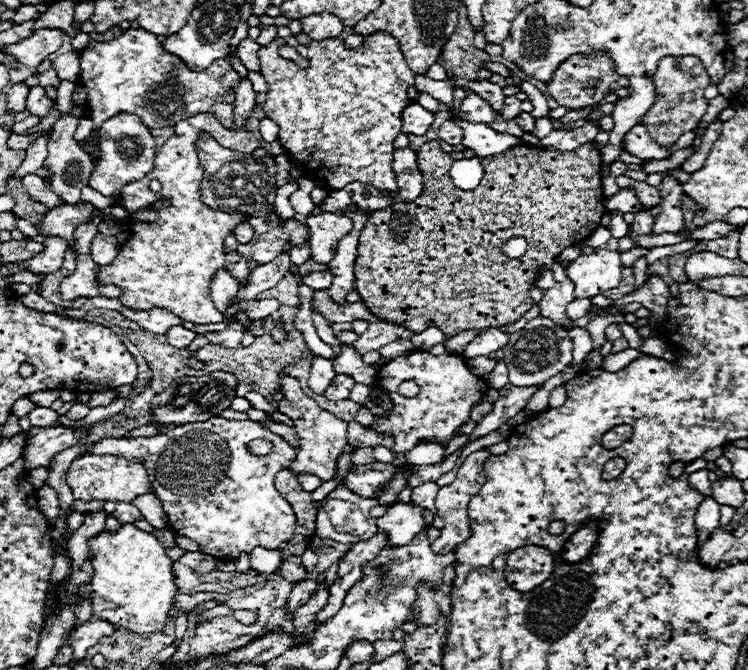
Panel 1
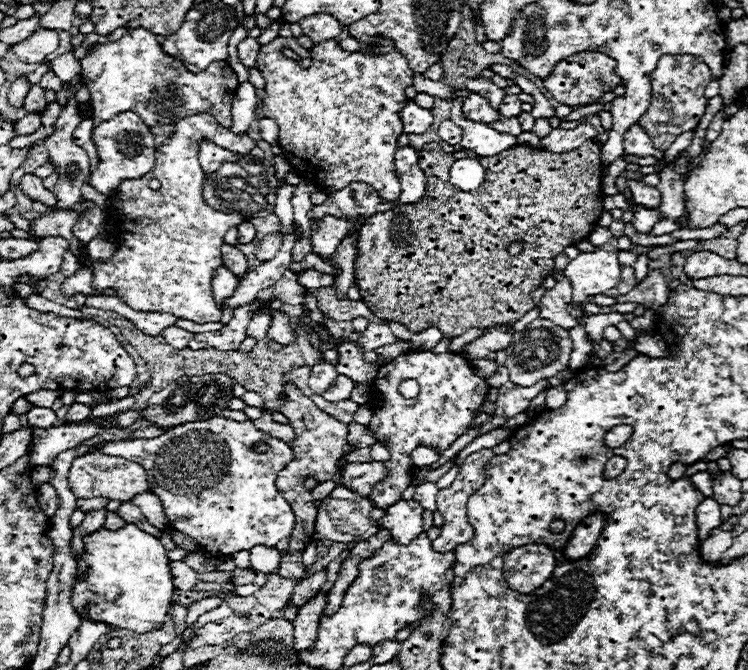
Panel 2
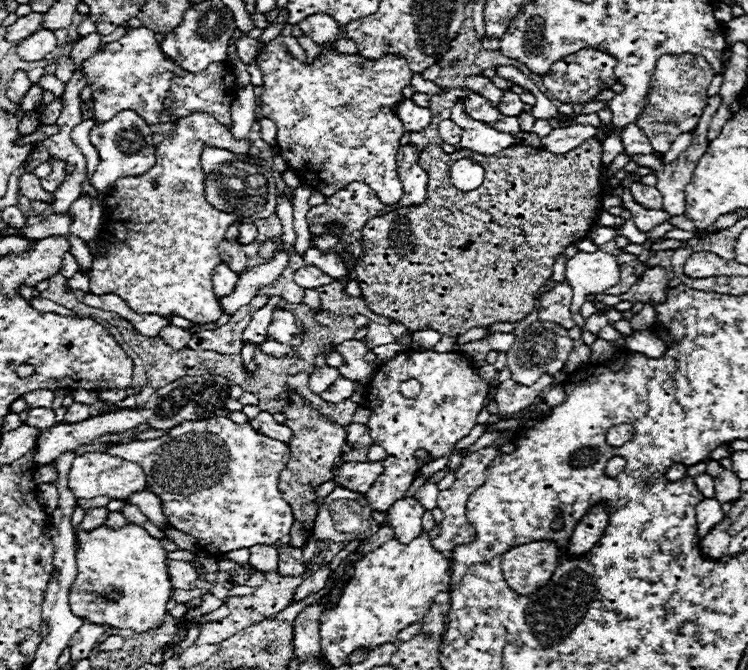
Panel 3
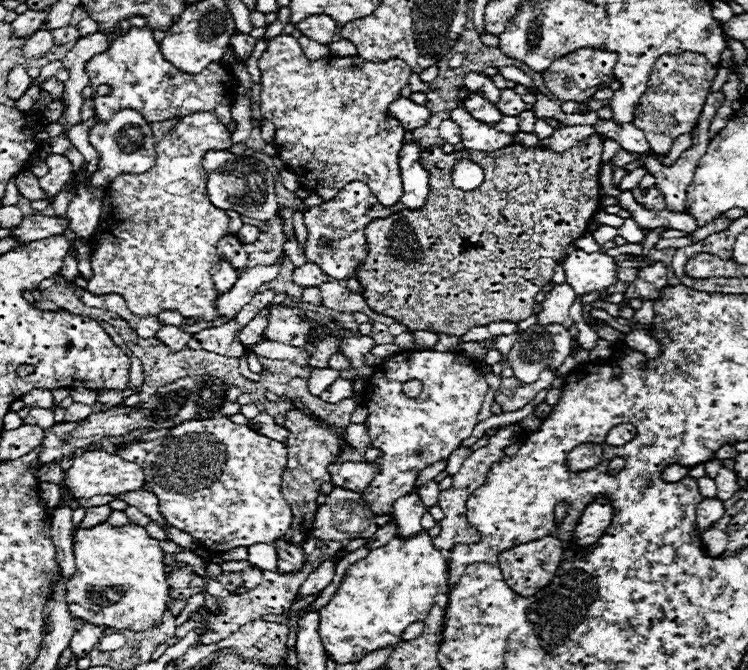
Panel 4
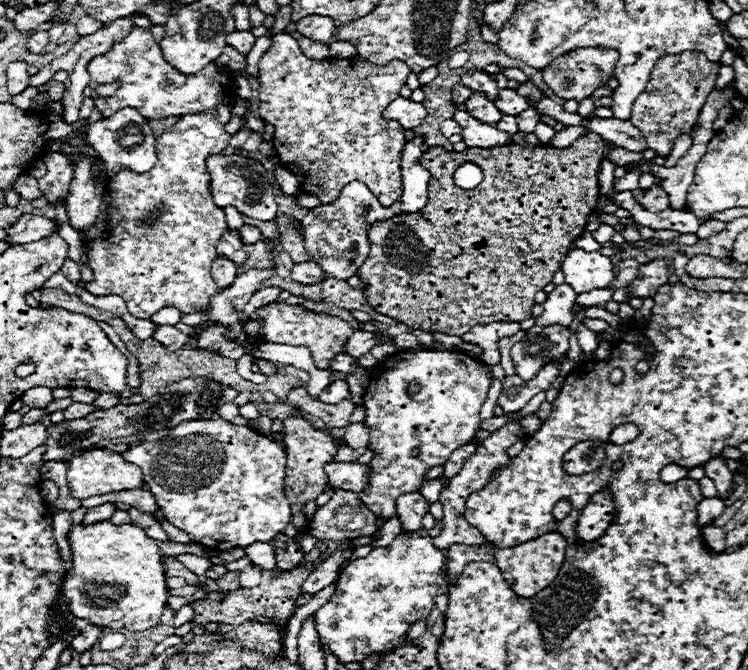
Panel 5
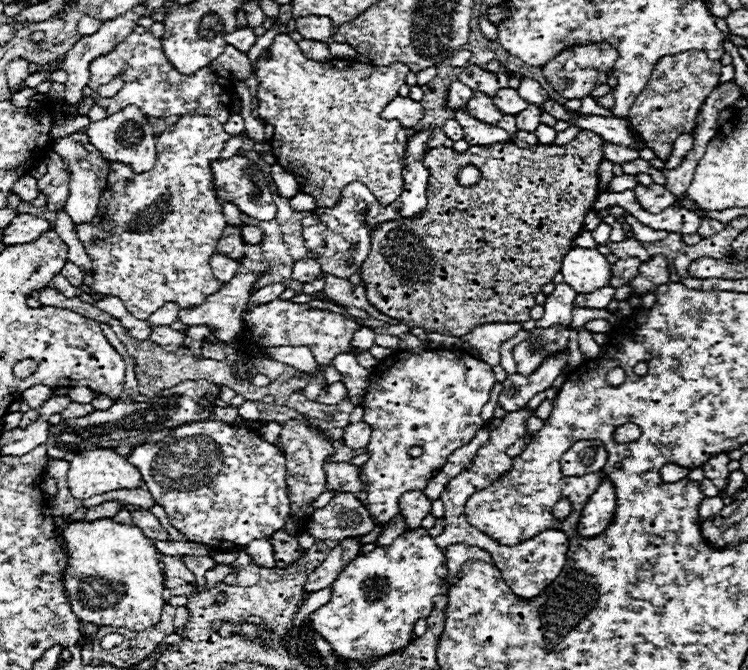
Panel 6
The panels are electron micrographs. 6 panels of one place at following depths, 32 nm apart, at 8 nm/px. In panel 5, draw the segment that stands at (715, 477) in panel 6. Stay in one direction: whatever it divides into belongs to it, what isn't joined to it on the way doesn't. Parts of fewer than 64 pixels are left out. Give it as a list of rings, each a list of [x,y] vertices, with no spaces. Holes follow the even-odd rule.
[[[716,456],[712,460],[708,460],[704,464],[704,472],[706,472],[706,478],[710,478],[716,488],[718,488],[718,496],[724,500],[730,496],[730,486],[732,486],[732,472],[728,470],[726,466],[728,458],[724,456]]]

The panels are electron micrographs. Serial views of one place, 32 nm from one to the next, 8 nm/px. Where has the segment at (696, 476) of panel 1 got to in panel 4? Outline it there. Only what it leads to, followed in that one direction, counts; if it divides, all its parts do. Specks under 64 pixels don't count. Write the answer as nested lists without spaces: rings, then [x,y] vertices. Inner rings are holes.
[[[702,476],[696,482],[698,482],[698,488],[700,488],[700,492],[702,492],[704,498],[714,498],[716,496],[716,484],[714,484],[714,480]]]

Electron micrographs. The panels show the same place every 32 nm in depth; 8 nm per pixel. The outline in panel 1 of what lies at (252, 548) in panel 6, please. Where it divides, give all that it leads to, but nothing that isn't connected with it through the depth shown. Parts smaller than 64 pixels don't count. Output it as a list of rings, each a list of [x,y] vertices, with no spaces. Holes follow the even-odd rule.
[[[258,546],[250,552],[250,568],[254,572],[272,574],[280,568],[280,562],[282,562],[282,556],[278,550],[266,550],[266,548]]]

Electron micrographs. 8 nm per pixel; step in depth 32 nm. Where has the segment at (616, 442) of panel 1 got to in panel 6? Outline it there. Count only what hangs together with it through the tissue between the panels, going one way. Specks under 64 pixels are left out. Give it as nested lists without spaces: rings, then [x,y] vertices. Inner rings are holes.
[[[620,426],[620,428],[616,428],[616,434],[614,434],[616,442],[630,442],[630,440],[636,440],[636,438],[640,438],[640,428],[638,426]]]

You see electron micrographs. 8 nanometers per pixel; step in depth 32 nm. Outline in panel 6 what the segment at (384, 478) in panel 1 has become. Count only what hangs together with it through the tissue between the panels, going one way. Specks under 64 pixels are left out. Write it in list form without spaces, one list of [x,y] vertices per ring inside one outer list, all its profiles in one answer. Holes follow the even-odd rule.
[[[326,462],[324,474],[326,474],[326,490],[328,492],[352,492],[356,494],[362,490],[362,484],[358,480],[358,466],[350,466],[346,462]]]

